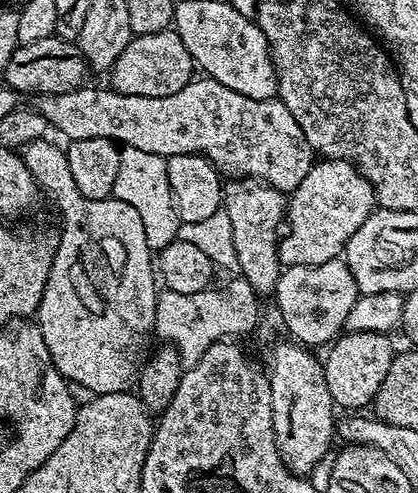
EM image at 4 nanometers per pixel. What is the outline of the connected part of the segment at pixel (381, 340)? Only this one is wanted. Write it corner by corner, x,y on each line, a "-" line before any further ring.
357,331
356,333
344,332
342,335
330,342
326,350
327,357
323,361
325,371
325,383
329,387
329,395
336,406
343,411
359,411
362,405
370,406
375,400
377,391
381,387
381,382
389,372
389,363
393,363
397,349
391,346
392,338
385,333
374,333
373,331

